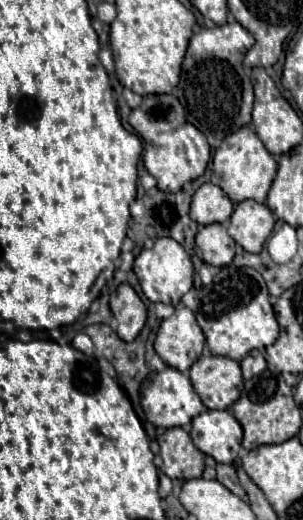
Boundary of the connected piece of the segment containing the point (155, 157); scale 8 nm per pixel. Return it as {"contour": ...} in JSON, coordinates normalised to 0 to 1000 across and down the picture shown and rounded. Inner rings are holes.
{"contour":[[[482,183],[469,198],[436,210],[422,237],[475,271],[475,321],[521,348],[521,363],[581,371],[614,348],[660,340],[693,310],[693,279],[667,252],[627,240],[607,225],[607,210],[574,183]]]}

